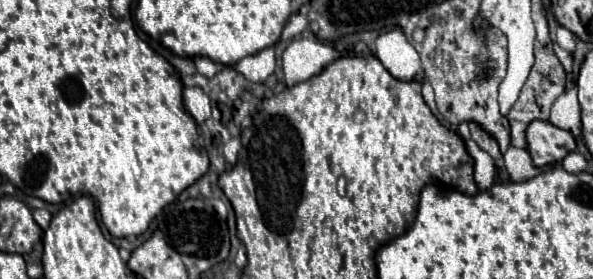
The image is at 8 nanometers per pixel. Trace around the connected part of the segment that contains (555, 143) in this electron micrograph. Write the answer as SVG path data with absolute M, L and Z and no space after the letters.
M544 120L530 122L526 138L528 138L528 152L534 160L534 166L538 168L558 164L568 152L576 148L574 136L568 130L562 130Z

